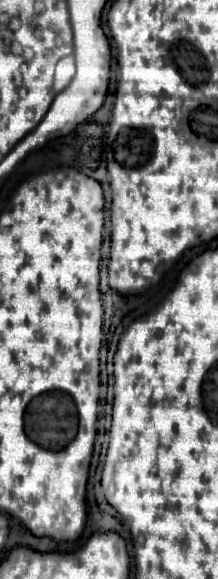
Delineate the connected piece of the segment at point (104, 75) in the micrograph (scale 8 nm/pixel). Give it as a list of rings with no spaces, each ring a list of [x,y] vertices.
[[[72,17],[72,29],[74,29],[74,55],[76,55],[76,65],[78,65],[76,77],[66,91],[56,95],[42,123],[22,141],[22,145],[18,147],[20,157],[16,157],[18,161],[24,161],[30,153],[38,151],[48,141],[70,135],[80,123],[86,123],[104,105],[104,97],[108,93],[108,83],[110,83],[112,49],[110,49],[108,37],[102,31],[102,21],[92,21],[92,25],[88,25],[88,21],[80,21],[80,17]]]

